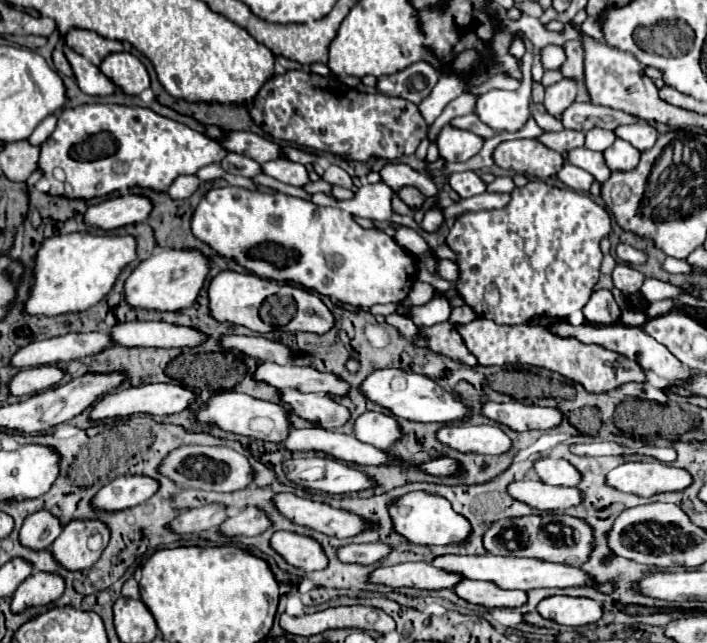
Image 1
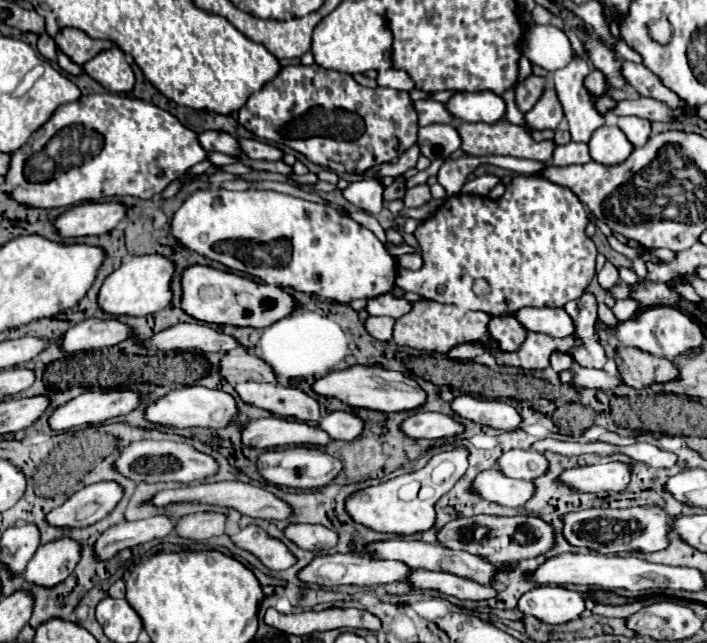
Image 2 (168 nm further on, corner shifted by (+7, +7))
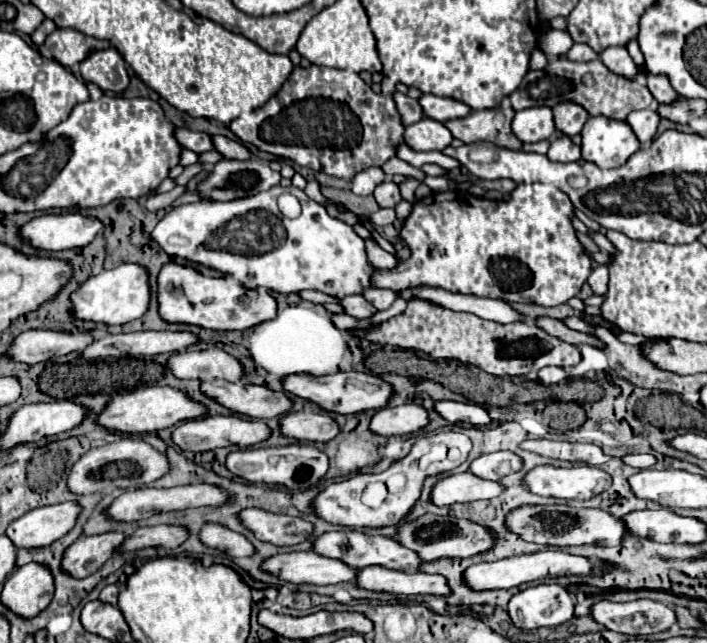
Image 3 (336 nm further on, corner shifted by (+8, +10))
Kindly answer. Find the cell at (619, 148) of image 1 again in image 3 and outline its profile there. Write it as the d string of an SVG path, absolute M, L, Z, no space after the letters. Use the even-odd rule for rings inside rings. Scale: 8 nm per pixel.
M603 115L589 117L581 131L581 157L601 169L621 167L639 151L639 141L627 121L615 121Z

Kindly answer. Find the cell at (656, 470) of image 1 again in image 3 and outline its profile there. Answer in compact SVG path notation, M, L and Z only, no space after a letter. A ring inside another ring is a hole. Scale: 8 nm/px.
M539 465L525 473L523 483L535 495L587 501L593 495L609 489L611 477L591 465L573 465L569 469Z

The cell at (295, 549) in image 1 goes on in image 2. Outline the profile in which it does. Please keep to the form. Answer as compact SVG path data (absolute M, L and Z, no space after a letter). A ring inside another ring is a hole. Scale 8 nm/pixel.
M252 524L238 534L232 534L232 540L240 548L256 554L270 570L286 570L298 562L298 558L288 550L282 540L268 536L268 532L260 526Z

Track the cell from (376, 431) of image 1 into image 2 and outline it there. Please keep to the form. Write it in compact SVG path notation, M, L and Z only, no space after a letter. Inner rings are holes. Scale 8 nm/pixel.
M332 412L324 416L318 426L326 430L332 440L354 440L362 434L362 428L366 428L366 422L360 416L350 412Z

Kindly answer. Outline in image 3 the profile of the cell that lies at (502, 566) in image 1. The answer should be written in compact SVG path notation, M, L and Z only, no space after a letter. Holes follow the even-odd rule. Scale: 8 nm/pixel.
M355 529L331 531L331 533L319 535L313 541L313 551L321 557L345 561L345 565L355 567L355 569L363 569L363 567L369 567L369 565L379 565L379 567L385 567L385 569L399 569L399 571L405 571L405 573L415 573L421 565L421 559L417 557L417 553L399 545L397 541L393 541L389 537L381 537L381 535L371 537L371 535L365 535L365 533L355 531Z

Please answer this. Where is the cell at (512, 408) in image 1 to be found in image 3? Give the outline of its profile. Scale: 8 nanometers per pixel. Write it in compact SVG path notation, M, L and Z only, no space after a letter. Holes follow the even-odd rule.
M437 401L433 409L449 423L469 423L469 425L487 425L491 419L485 409L471 403L457 401Z

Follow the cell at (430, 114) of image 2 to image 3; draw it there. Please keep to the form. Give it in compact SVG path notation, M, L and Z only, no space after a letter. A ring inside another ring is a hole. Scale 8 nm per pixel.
M395 91L393 101L397 105L397 113L401 115L403 125L411 125L411 123L417 123L417 121L423 119L423 113L421 113L421 107L419 107L417 99L411 99L411 97Z

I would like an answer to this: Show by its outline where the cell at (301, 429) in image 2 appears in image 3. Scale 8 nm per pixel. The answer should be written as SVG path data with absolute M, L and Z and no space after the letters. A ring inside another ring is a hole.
M217 415L217 417L201 417L201 419L191 419L191 421L185 421L181 425L177 425L171 433L171 439L175 443L177 449L181 451L193 451L193 453L203 453L203 451L213 451L213 449L219 449L219 447L229 447L229 445L235 445L235 447L249 447L249 445L255 445L263 439L269 437L269 427L263 423L263 421L255 421L255 419L241 419L241 417L235 417L235 415Z

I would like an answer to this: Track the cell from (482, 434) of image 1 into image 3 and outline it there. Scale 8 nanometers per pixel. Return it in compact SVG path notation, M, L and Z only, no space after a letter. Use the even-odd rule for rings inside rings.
M399 405L379 409L369 423L369 429L377 435L409 435L427 425L427 411L421 405Z

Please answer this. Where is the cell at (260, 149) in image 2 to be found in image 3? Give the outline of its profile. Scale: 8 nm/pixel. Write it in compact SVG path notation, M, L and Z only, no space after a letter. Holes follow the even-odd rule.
M215 135L213 137L213 147L217 153L221 153L225 159L249 159L251 153L247 151L245 145L241 145L239 141L227 139L223 135Z

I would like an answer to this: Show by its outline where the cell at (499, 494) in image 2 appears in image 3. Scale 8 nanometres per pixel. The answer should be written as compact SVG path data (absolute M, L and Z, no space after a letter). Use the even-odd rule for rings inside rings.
M471 473L443 477L435 483L429 501L437 507L451 507L455 503L469 503L477 499L493 499L503 491L497 481L485 481Z

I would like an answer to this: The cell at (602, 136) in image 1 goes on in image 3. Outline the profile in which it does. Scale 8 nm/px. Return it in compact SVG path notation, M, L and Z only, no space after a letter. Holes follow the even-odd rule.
M559 103L557 107L553 107L555 127L563 135L569 135L569 137L581 133L587 117L589 117L587 111L581 105L575 105L575 103Z

